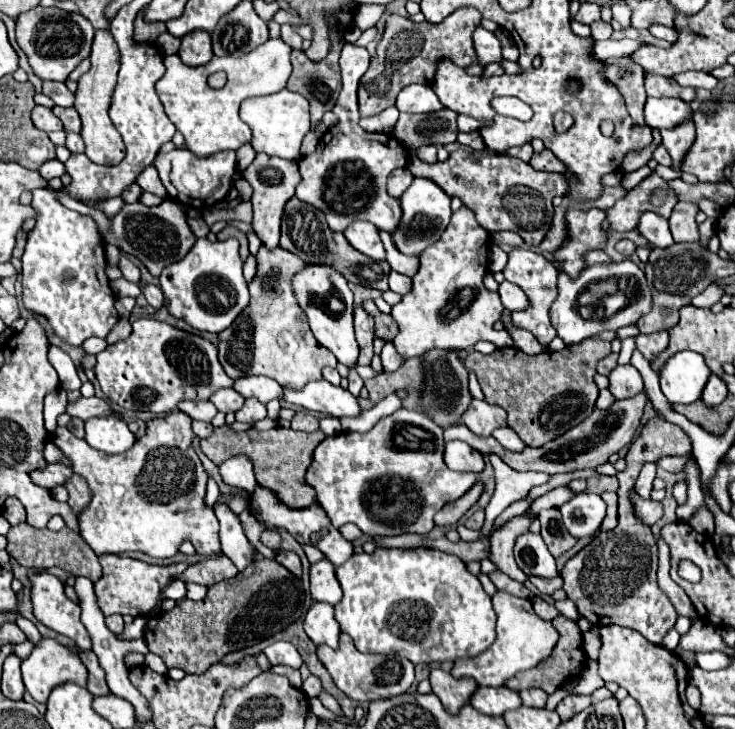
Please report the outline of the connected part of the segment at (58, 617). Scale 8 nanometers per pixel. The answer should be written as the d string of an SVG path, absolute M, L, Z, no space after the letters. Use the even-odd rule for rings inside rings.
M51 573L31 575L35 617L49 629L69 637L81 651L91 649L91 639L79 621L79 605L63 593L63 583Z

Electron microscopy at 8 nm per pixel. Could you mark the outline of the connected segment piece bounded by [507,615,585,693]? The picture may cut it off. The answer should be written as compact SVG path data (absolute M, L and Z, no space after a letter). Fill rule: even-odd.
M559 615L559 617L553 619L551 623L553 623L553 627L555 627L557 631L561 631L561 633L559 633L561 637L559 637L559 643L557 643L557 647L555 647L555 653L551 653L543 663L539 663L539 665L533 667L531 671L523 671L523 673L515 675L515 679L509 679L509 681L507 681L507 687L511 687L513 691L523 691L523 689L539 687L539 689L543 689L543 691L547 691L547 693L553 693L563 681L579 675L579 671L581 671L581 667L583 667L583 663L585 663L585 655L583 655L583 649L581 649L581 647L583 647L583 641L581 641L581 631L579 631L577 623L571 621L571 619L567 619L567 617L563 617L563 615Z

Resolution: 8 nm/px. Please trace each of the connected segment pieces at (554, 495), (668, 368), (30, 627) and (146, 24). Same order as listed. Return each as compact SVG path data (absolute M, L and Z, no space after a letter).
M557 487L557 489L553 489L553 491L549 491L547 495L543 495L543 497L539 497L539 499L535 499L533 503L531 503L531 511L535 511L535 513L539 513L541 509L549 509L549 507L561 507L563 503L567 503L571 497L575 497L577 493L575 491L571 491L569 487Z
M679 351L665 363L659 375L661 391L673 405L695 403L701 399L709 375L711 371L703 355L695 351Z
M19 615L19 617L17 617L17 625L21 627L21 631L27 635L27 639L29 639L33 645L37 645L37 643L39 643L39 639L43 639L43 637L41 637L41 633L39 633L39 629L37 629L31 621L27 621L25 617L21 617L21 615Z
M143 7L135 19L135 39L155 43L157 37L167 31L167 25L165 21L145 21L145 11L147 7Z

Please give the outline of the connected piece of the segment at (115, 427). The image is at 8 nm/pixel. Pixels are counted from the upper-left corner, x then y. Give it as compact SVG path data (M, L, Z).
M95 417L85 421L85 441L97 451L117 455L131 449L135 435L129 431L127 423L117 417Z

